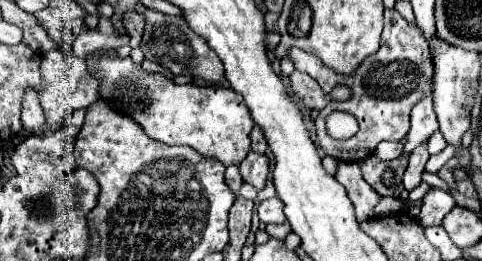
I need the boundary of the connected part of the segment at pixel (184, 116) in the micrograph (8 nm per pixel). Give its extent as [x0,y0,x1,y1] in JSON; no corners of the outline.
[88,49,254,165]

